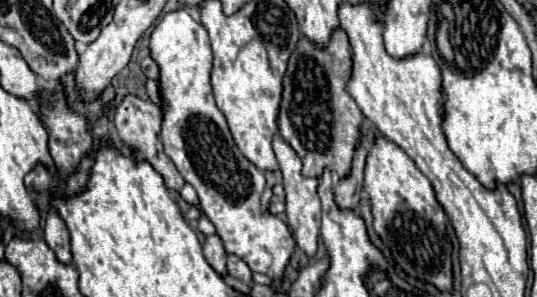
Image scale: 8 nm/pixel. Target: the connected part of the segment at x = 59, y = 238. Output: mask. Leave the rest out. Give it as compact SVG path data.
M55 209L49 211L45 221L45 241L55 251L61 263L71 263L71 249L69 249L69 233L63 219L57 215Z

